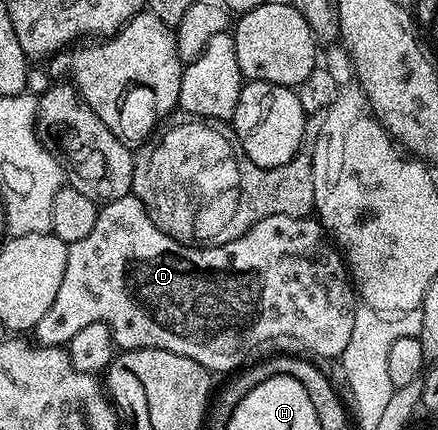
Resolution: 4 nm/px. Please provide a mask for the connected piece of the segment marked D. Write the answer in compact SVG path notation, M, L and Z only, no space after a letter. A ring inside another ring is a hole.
M128 195L121 199L113 199L106 202L99 209L97 219L93 223L93 231L85 235L85 239L77 239L77 243L68 245L67 262L65 263L65 279L61 279L61 287L57 290L57 299L53 299L53 307L45 311L41 323L37 323L33 330L33 337L40 345L66 346L67 342L77 335L77 331L82 331L84 327L89 327L89 323L105 323L111 329L111 334L116 346L120 350L128 349L164 349L177 355L185 355L185 359L193 359L201 363L212 374L230 375L242 370L243 365L250 357L255 357L259 353L262 345L267 345L270 341L292 341L304 354L315 357L335 357L342 358L345 347L349 343L349 334L353 332L353 319L357 308L357 294L353 288L353 282L348 274L346 264L336 246L327 235L326 229L319 224L318 220L311 217L286 217L285 215L273 215L269 219L261 219L252 229L245 231L232 241L225 241L218 245L205 245L196 247L193 245L182 245L180 241L175 241L169 235L165 235L149 219L145 207L136 199L134 195Z

